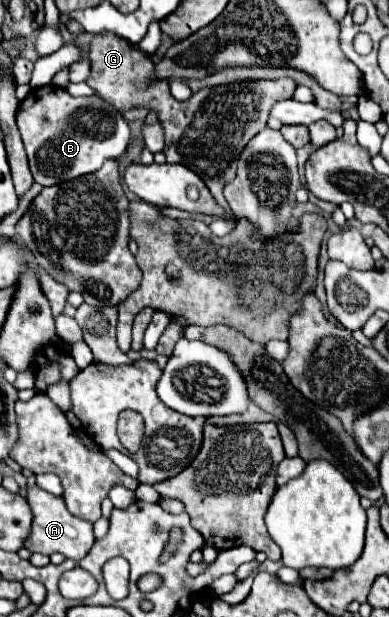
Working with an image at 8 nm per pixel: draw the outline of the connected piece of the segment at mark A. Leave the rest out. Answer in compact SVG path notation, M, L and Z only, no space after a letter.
M39 487L27 489L27 503L33 511L33 525L31 525L29 537L25 539L25 549L29 549L31 553L43 553L43 555L51 555L59 551L69 559L83 559L83 555L87 555L91 545L95 543L93 525L89 521L71 515L61 497L55 497Z

